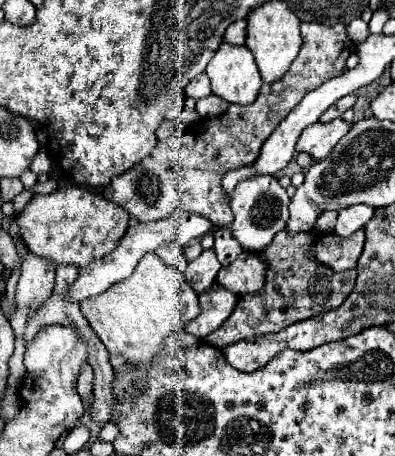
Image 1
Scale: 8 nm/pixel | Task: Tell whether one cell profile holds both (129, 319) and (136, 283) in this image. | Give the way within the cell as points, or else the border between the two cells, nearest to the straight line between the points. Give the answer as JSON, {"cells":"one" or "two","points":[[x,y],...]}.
{"cells":"one","points":[[126,300]]}

